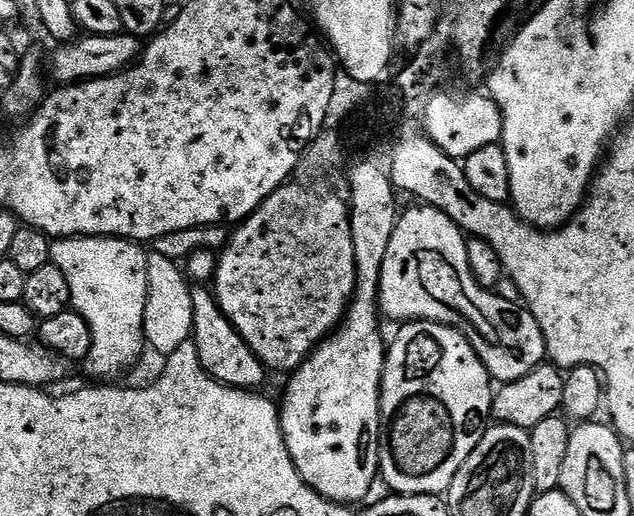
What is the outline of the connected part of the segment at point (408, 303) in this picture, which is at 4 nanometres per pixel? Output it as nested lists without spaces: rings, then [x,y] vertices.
[[[425,204],[415,205],[415,210],[410,210],[399,217],[396,228],[392,232],[392,240],[388,240],[388,252],[384,252],[384,260],[382,261],[382,271],[380,272],[380,280],[378,281],[378,305],[381,313],[386,314],[394,321],[394,324],[405,324],[407,322],[439,322],[445,326],[455,326],[462,335],[468,340],[468,344],[472,344],[472,348],[482,357],[482,363],[486,366],[486,371],[490,373],[491,379],[495,383],[505,384],[520,380],[525,374],[530,374],[537,366],[543,365],[547,361],[548,351],[546,349],[546,341],[544,340],[544,332],[540,328],[540,324],[536,320],[536,316],[532,316],[532,312],[525,305],[513,302],[510,298],[501,298],[500,295],[494,294],[493,289],[481,286],[474,278],[472,268],[468,264],[468,241],[467,235],[458,229],[456,223],[451,220],[442,210],[436,210],[433,206]]]

